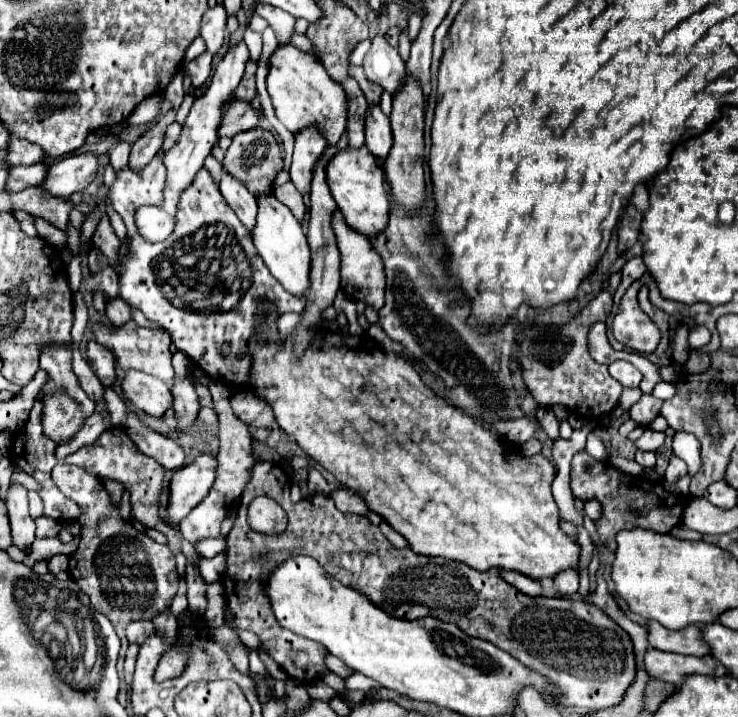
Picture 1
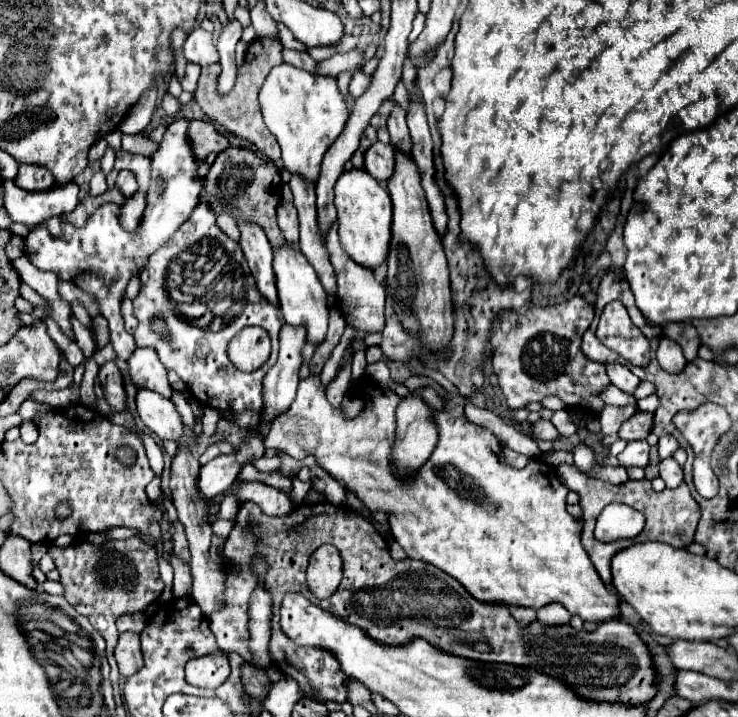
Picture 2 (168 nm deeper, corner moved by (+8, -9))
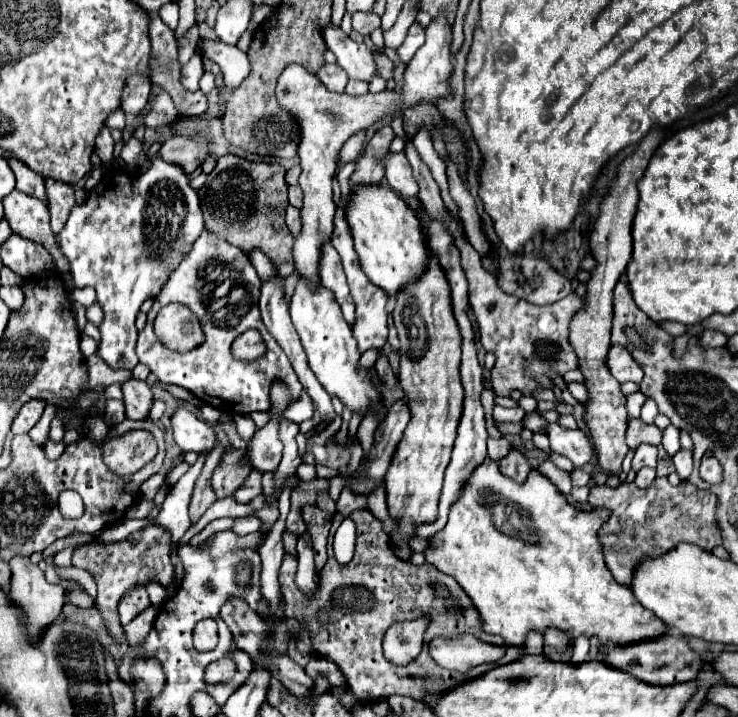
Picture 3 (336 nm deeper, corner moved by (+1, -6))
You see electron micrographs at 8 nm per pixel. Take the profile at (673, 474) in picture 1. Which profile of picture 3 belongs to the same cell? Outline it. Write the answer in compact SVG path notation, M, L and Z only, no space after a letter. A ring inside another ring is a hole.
M679 450L673 456L673 462L675 462L677 474L681 476L681 480L687 480L689 474L691 474L691 470L693 470L693 452L691 450Z

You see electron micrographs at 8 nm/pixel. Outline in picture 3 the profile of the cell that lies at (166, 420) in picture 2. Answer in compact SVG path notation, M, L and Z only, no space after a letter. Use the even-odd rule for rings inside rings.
M179 408L171 418L175 442L183 452L209 452L217 446L217 434L213 426L195 418L185 408Z

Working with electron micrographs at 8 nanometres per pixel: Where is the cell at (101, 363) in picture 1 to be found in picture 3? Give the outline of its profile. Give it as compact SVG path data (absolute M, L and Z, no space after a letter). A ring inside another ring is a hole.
M131 378L123 384L123 402L127 406L127 418L147 420L153 404L153 394L145 382Z

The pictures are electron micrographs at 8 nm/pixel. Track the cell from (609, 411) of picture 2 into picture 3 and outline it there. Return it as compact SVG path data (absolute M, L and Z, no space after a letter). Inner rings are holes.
M635 392L635 394L629 394L627 396L627 410L629 410L629 416L631 418L639 418L639 412L641 412L643 402L645 402L645 396L641 392Z

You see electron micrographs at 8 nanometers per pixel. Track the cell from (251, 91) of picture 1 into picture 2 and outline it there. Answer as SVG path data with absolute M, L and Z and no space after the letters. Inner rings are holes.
M258 37L246 51L244 65L238 69L236 85L232 87L232 91L228 95L218 97L218 121L216 123L220 123L228 133L234 133L234 135L254 143L258 147L258 151L262 151L270 161L280 159L280 145L262 121L262 113L260 113L260 107L258 107L258 91L260 91L264 79L268 77L270 69L274 65L282 63L282 53L280 51L282 51L280 43L264 43L264 37Z

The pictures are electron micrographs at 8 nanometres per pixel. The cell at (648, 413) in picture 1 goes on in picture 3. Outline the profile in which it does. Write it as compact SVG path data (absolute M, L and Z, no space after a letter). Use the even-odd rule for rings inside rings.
M629 420L627 428L627 446L635 450L639 444L661 444L661 430L655 424L645 424L641 420Z

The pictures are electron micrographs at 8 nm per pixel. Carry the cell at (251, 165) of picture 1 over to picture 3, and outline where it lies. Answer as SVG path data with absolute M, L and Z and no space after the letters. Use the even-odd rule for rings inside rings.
M227 154L227 156L219 158L213 172L207 174L205 186L199 190L199 202L201 202L207 232L217 232L219 238L227 240L229 244L235 244L245 256L249 256L249 252L255 248L261 250L281 270L283 276L289 276L293 270L293 266L291 266L293 236L291 236L289 228L285 226L285 208L289 206L285 172L287 170L283 168L283 174L281 174L277 164L257 164L257 162L247 162L243 158Z

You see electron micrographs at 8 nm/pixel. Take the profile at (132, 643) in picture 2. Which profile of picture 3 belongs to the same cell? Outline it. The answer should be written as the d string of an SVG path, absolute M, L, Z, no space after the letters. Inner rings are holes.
M145 608L135 620L131 620L127 626L125 626L125 634L127 634L127 642L131 646L139 644L145 640L145 636L151 632L153 628L153 620L157 616L157 610L155 608Z

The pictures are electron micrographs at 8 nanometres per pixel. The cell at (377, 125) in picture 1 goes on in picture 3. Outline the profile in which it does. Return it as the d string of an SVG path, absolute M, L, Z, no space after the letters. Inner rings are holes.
M387 154L385 158L385 180L387 184L405 198L417 198L419 196L419 184L413 178L409 160L405 154Z

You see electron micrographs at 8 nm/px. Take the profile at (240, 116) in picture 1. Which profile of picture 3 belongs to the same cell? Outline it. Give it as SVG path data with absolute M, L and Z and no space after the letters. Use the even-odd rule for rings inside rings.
M173 136L161 142L159 156L169 164L179 164L183 172L191 174L201 166L207 156L207 140L205 138L189 138L189 136Z

